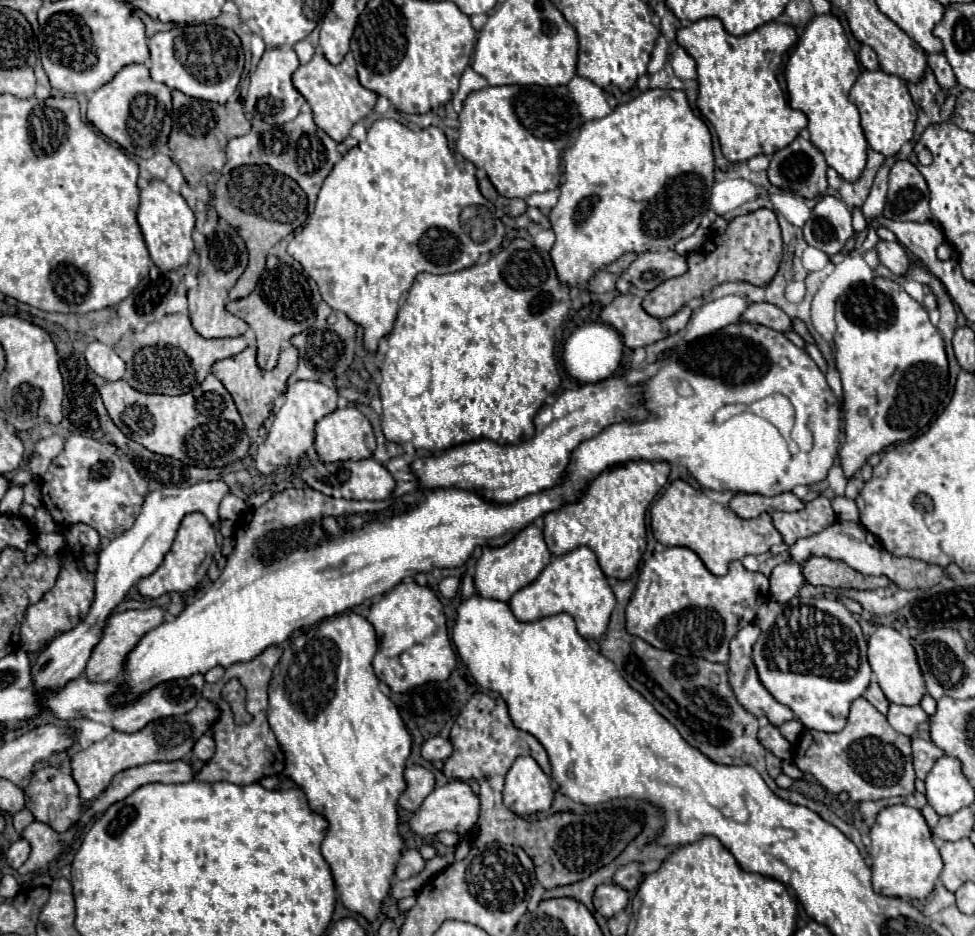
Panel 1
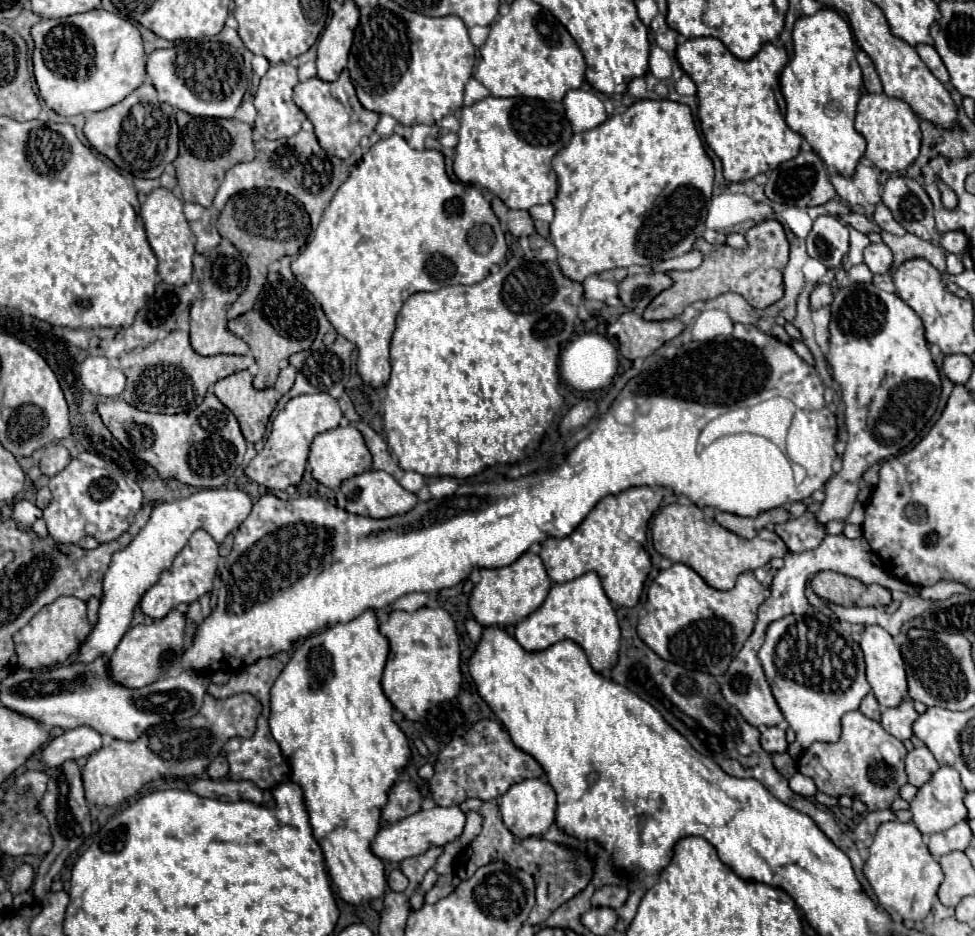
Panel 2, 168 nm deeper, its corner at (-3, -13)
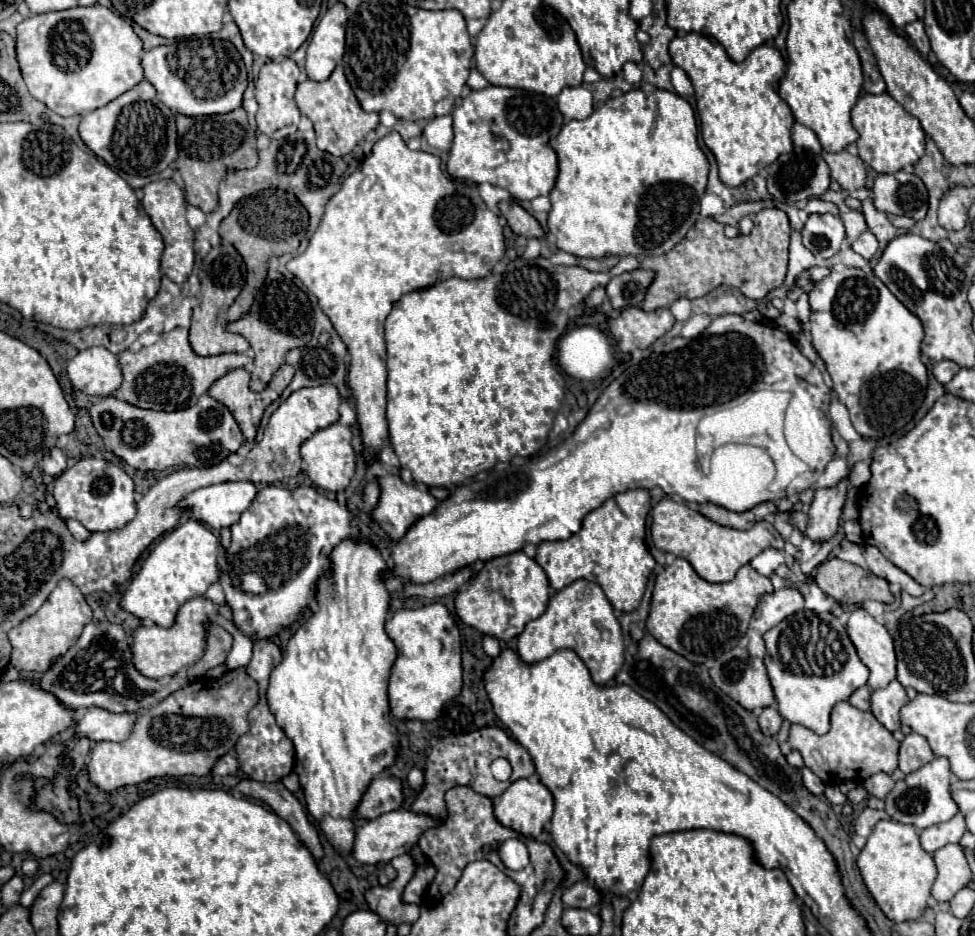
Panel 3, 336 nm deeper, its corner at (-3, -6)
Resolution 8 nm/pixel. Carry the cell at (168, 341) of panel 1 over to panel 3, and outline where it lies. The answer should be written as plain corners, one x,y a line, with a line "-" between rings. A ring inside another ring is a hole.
173,328
171,332
163,332
153,346
141,348
139,352
123,350
119,354
119,366
123,370
123,384
119,388
119,396
139,408
167,412
183,410
193,406
215,380
235,368
247,366
249,362
251,358
245,354
219,354
207,358
193,354
187,340
187,328

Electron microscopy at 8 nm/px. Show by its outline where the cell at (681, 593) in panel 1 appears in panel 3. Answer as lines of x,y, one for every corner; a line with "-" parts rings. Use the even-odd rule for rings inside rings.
677,558
661,570
655,580
647,630
667,648
695,664
713,664
717,656
733,650
745,636
759,596
773,592
769,578
755,572
749,564
737,570
737,576
725,584
703,580
685,558

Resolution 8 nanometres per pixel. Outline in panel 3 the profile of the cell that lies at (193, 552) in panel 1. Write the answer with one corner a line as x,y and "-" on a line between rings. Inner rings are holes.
193,518
185,520
155,544
155,548
143,562
143,568
125,590
121,606
141,620
151,620
163,628
169,628
175,620
179,606
185,600
201,596
213,582
217,582
219,550
219,538
211,530
207,530
205,524

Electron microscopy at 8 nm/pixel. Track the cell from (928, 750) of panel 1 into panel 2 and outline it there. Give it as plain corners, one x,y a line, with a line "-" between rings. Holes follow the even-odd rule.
915,747
905,757
907,783
915,787
921,787
937,769
939,769
939,763
935,761
933,753
927,747

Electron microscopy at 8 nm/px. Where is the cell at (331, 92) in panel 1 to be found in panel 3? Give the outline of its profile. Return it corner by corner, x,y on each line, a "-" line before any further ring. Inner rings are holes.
341,64
323,82
315,82
315,80
299,82
297,92
295,92
295,102
301,110
301,114
305,114
315,126
317,148
325,150
333,156
349,154
357,146
357,142
361,138
365,138
369,130
375,130
377,124
379,124
379,114
377,112
365,112
359,106
357,96
353,94
353,90
351,90
345,74
343,74

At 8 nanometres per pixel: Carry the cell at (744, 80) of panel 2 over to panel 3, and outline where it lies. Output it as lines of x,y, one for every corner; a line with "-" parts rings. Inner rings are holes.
689,32
669,44
675,66
683,68
693,82
701,136
719,164
719,178
727,186
741,186
781,154
793,150
793,114
779,96
779,78
785,74
785,60
775,46
761,44
743,62
733,62
725,48
703,34

